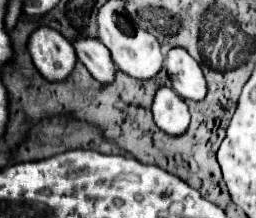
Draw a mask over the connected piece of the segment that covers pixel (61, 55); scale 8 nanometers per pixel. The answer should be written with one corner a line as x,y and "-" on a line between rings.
47,26
37,28
29,36
27,50
37,70
51,82
67,78
77,60
71,42
61,32

